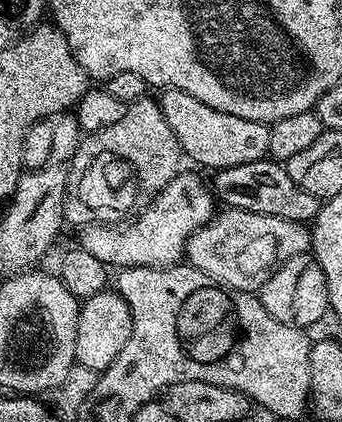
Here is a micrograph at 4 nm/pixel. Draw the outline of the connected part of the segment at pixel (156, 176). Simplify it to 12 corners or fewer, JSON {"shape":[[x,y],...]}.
{"shape":[[159,102],[127,104],[81,138],[70,187],[104,215],[135,212],[179,175]]}

